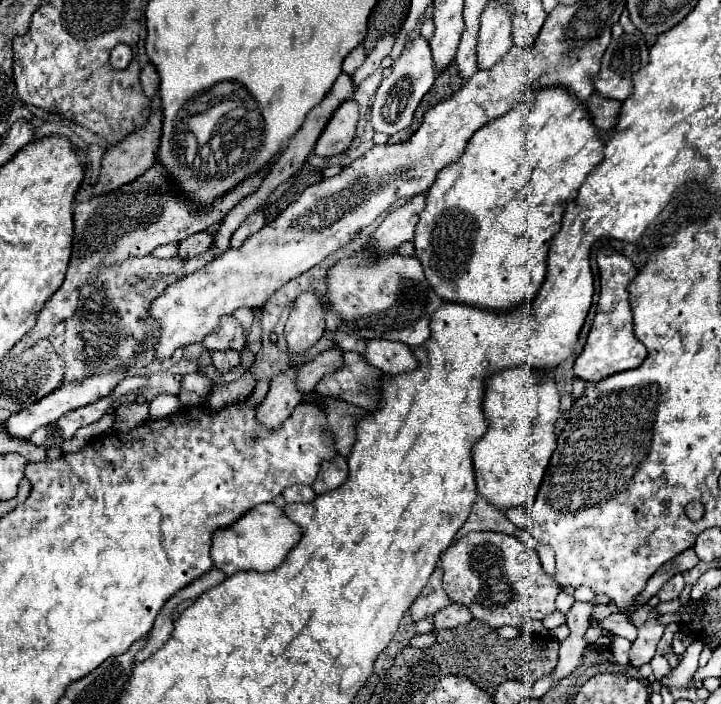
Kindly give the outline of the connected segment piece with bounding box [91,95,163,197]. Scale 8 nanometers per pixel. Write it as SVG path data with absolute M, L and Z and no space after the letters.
M155 95L151 99L151 117L147 121L147 125L139 131L135 131L133 135L129 135L127 139L123 139L121 143L109 147L101 159L101 171L99 171L99 179L97 183L91 187L91 195L105 195L111 193L119 187L125 187L125 183L133 183L137 177L143 175L143 171L151 169L155 163L155 149L159 145L159 137L161 137L161 105L159 105L159 95Z

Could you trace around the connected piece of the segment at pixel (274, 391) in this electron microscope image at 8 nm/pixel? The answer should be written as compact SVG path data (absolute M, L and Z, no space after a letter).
M295 363L283 371L279 371L271 379L271 387L269 387L265 401L261 405L257 405L257 409L255 409L257 423L269 431L281 427L291 417L293 409L299 405L299 399L303 397L303 395L299 395L299 391L295 391L295 383L293 383L295 369L293 367L295 367Z

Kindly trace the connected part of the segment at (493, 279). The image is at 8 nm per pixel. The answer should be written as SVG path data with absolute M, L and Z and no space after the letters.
M543 89L535 95L535 99L531 99L531 103L521 103L521 105L513 107L507 115L493 119L483 129L479 129L471 137L471 141L467 143L461 157L457 161L453 161L451 165L447 165L443 171L439 171L435 183L427 191L427 205L425 205L425 211L421 213L421 221L419 221L417 231L415 231L415 239L413 239L415 255L421 261L421 265L425 269L425 277L431 283L431 287L435 289L435 293L443 301L469 303L469 305L485 307L485 309L511 309L511 307L517 307L517 305L531 301L535 297L535 293L539 291L543 279L545 279L545 271L547 271L545 261L547 261L549 241L561 229L563 211L565 211L567 203L573 201L573 197L577 195L585 177L593 171L593 167L601 159L603 159L603 141L599 137L599 131L589 121L589 115L587 115L583 103L575 101L575 97L571 97L563 89Z

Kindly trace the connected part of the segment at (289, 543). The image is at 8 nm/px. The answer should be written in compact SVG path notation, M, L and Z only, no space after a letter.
M263 503L241 515L235 525L223 527L213 533L211 541L211 559L217 569L221 569L227 577L255 569L255 571L271 571L279 563L283 563L285 555L291 551L291 547L299 541L301 529L283 515L281 507L275 507L273 503Z

